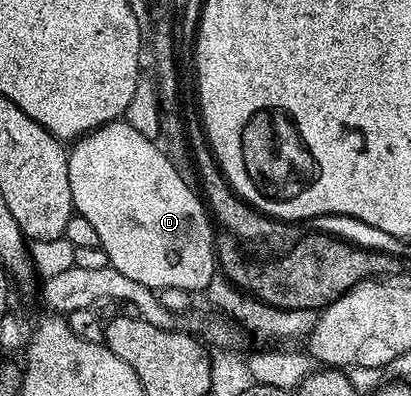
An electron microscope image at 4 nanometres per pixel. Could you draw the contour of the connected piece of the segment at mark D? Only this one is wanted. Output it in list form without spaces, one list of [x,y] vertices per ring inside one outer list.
[[[117,120],[97,128],[94,132],[78,137],[73,141],[68,152],[68,186],[72,186],[72,202],[77,215],[88,218],[92,222],[96,234],[100,234],[100,246],[108,254],[110,267],[120,270],[127,278],[140,282],[140,286],[161,290],[163,288],[175,287],[176,290],[184,290],[191,294],[201,293],[210,284],[210,280],[216,274],[216,232],[212,226],[212,217],[204,203],[203,197],[197,191],[190,189],[190,184],[178,173],[178,168],[157,148],[153,139],[143,136],[125,120]]]

